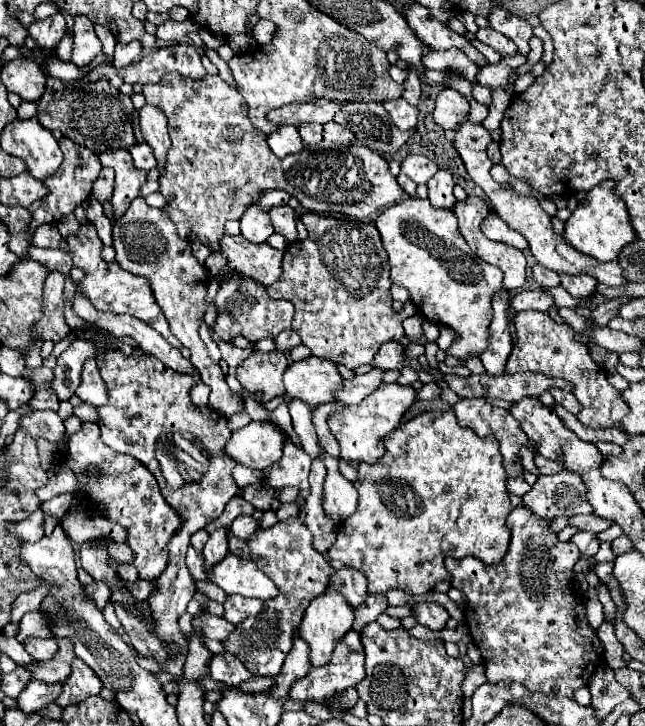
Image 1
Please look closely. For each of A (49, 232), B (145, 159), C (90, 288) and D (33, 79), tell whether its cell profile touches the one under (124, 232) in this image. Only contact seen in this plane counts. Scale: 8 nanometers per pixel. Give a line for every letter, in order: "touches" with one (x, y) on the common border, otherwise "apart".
A: apart
B: apart
C: touches (154, 298)
D: apart

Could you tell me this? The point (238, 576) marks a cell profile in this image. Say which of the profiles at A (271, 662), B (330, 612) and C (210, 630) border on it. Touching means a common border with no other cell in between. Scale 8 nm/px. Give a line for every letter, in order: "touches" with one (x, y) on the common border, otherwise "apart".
A: touches (268, 578)
B: apart
C: apart

